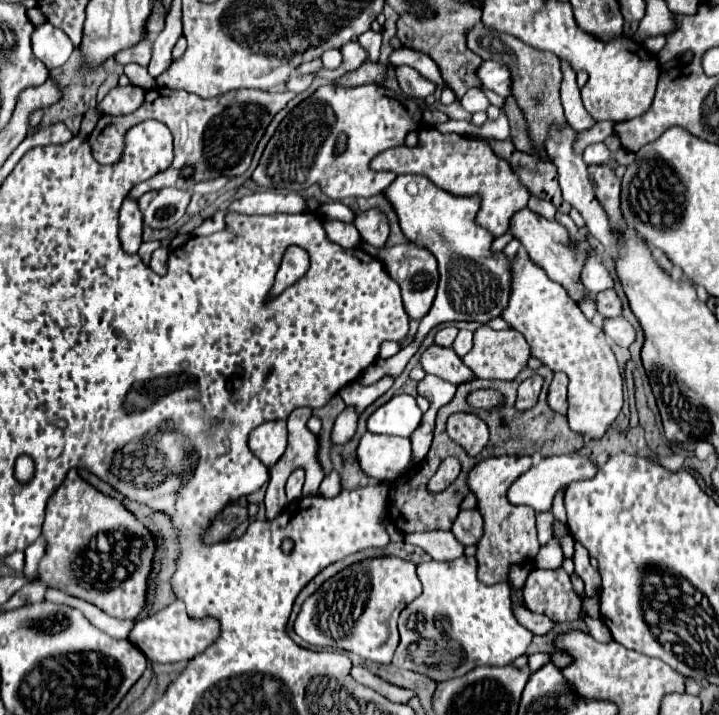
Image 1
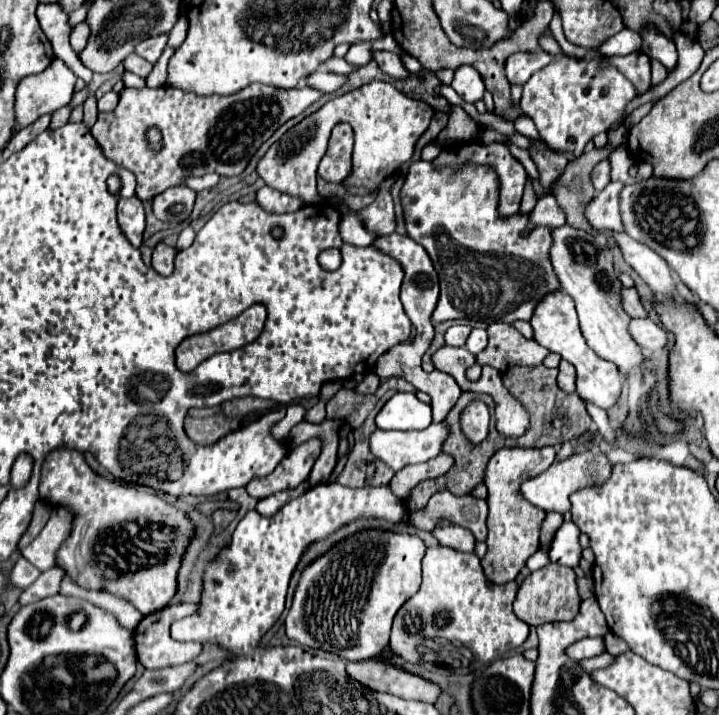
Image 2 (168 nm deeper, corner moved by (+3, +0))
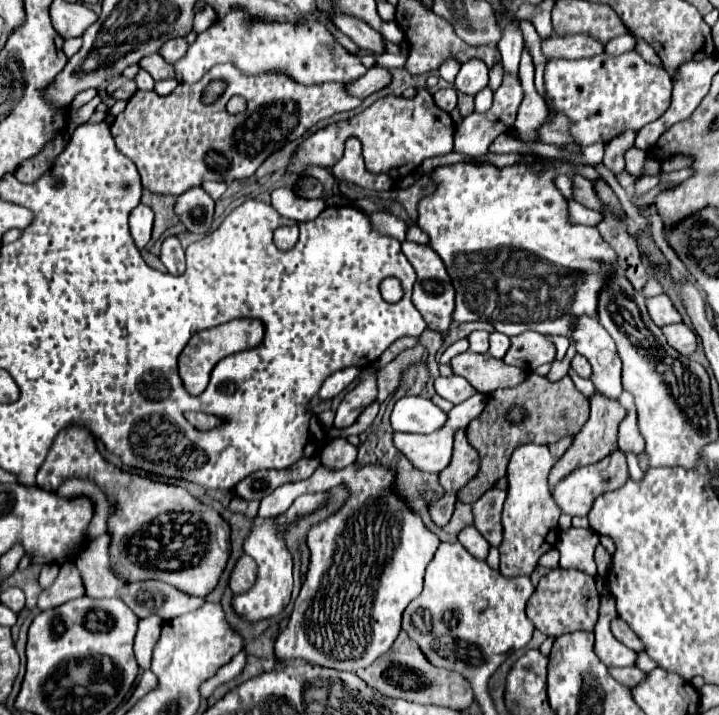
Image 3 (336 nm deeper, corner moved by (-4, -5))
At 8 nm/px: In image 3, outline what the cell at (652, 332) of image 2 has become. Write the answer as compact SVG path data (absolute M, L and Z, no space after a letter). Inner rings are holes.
M673 323L673 325L665 325L661 327L661 331L667 337L667 343L677 349L681 355L691 355L697 347L697 335L683 323Z

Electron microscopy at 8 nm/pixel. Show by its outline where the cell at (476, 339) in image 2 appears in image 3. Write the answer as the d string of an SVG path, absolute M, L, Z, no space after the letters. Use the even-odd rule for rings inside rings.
M493 331L493 333L489 335L489 355L501 359L501 357L507 353L507 349L509 349L509 337L503 335L503 333Z

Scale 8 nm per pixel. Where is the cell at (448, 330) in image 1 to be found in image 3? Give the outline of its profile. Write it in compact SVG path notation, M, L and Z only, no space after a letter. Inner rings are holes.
M473 331L467 339L469 339L469 349L473 353L487 353L487 349L489 349L489 333L487 331Z

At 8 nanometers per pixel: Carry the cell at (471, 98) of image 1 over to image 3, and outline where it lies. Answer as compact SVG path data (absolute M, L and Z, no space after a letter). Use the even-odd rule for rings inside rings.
M471 59L461 65L461 71L457 73L455 79L455 89L465 93L465 95L477 95L481 89L489 85L489 75L487 67L483 65L481 59Z

